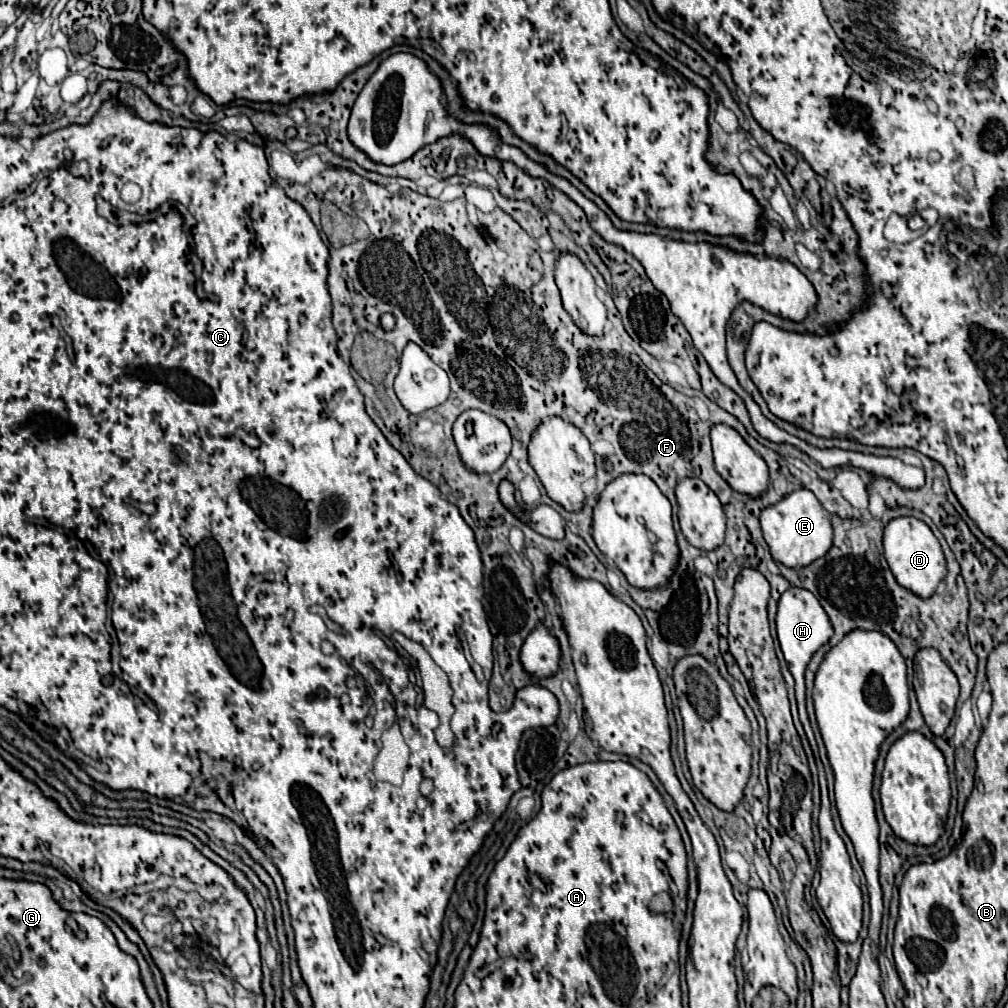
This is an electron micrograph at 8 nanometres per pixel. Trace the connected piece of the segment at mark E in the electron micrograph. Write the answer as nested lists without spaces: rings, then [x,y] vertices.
[[[806,488],[794,490],[782,502],[762,510],[760,526],[762,526],[764,540],[770,548],[772,558],[788,568],[810,566],[814,560],[822,558],[832,546],[830,518],[826,514],[824,506],[818,502],[818,498]]]

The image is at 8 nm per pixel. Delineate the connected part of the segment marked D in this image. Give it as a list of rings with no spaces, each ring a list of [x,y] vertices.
[[[900,516],[892,522],[888,522],[888,526],[884,530],[884,558],[888,562],[890,572],[894,574],[896,582],[920,598],[934,596],[936,586],[944,580],[944,576],[948,572],[946,558],[942,554],[938,538],[932,534],[932,530],[924,522],[920,522],[916,518]]]

